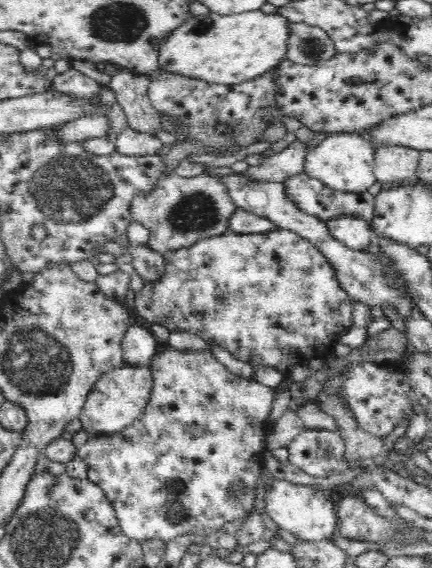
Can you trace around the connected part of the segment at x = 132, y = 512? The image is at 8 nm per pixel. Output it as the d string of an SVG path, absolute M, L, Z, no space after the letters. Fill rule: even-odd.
M169 347L164 352L156 354L151 361L151 366L153 366L152 371L155 382L152 396L141 416L122 432L107 432L101 435L90 434L90 437L81 444L82 446L76 448L76 457L87 464L88 479L92 480L108 496L116 510L122 531L127 536L131 536L136 543L145 540L145 538L155 538L155 536L165 541L177 536L177 534L191 534L191 532L213 534L221 524L246 517L254 508L255 490L257 490L257 483L259 482L259 476L261 476L260 468L263 466L266 448L265 440L263 440L265 420L267 420L266 416L269 416L277 392L273 387L258 384L252 377L243 377L231 372L225 365L214 358L212 352L182 353ZM237 478L245 483L247 492L240 499L233 499L233 497L227 495L227 488Z

